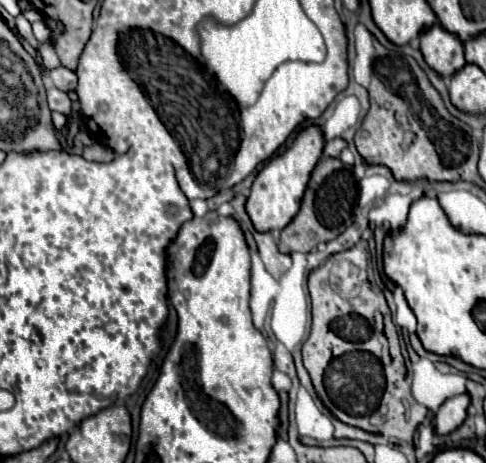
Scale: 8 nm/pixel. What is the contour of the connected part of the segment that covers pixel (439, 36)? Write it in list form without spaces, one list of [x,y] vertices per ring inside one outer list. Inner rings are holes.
[[[439,23],[421,35],[421,53],[427,65],[441,77],[453,77],[467,63],[463,43],[449,31],[443,31]]]

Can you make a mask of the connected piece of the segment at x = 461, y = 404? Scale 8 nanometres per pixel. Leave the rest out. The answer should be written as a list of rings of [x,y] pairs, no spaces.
[[[457,395],[447,399],[439,411],[435,413],[435,433],[437,435],[449,435],[457,427],[463,425],[465,415],[467,415],[467,405],[469,405],[469,395]]]

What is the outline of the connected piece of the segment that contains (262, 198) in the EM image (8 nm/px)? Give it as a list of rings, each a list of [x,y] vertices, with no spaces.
[[[307,127],[297,135],[293,145],[285,153],[271,159],[259,171],[259,175],[253,181],[251,195],[247,197],[247,203],[245,203],[247,215],[251,217],[251,223],[259,233],[267,233],[273,229],[281,231],[295,217],[295,213],[299,211],[299,205],[301,205],[303,191],[307,187],[307,181],[309,181],[309,175],[311,175],[317,159],[321,157],[321,149],[323,149],[321,129]]]

